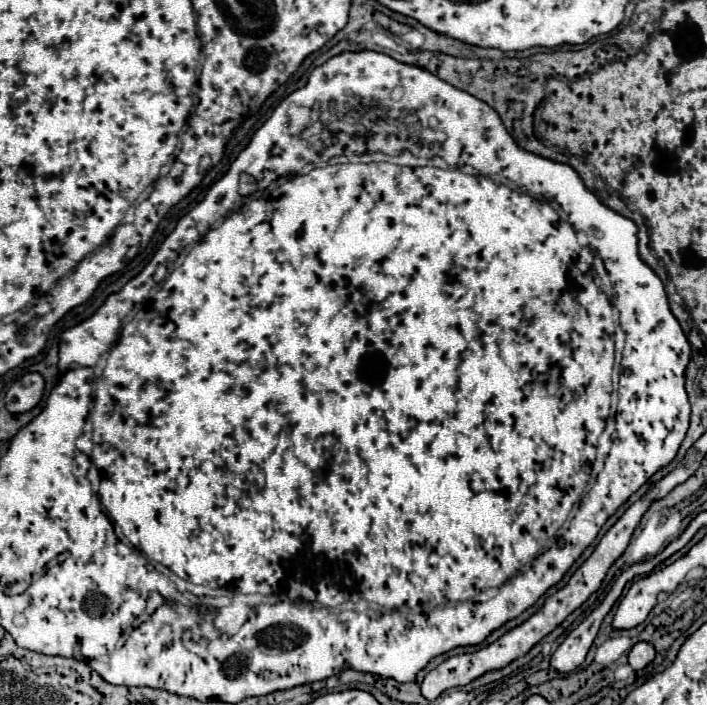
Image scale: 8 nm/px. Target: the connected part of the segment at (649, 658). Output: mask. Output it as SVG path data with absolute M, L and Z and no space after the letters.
M636 643L628 653L628 663L632 669L640 671L646 665L650 665L654 661L654 657L656 657L656 651L650 643Z

